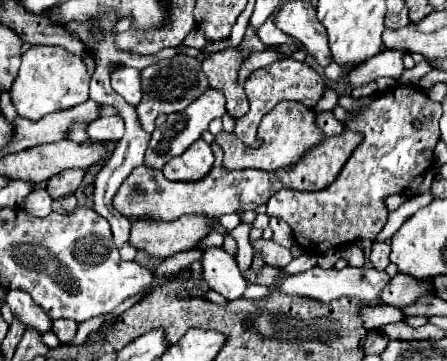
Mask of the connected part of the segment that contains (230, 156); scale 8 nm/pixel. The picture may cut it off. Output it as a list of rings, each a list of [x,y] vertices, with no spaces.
[[[294,101],[278,103],[264,119],[262,119],[262,145],[246,147],[234,133],[220,131],[216,135],[216,143],[224,147],[224,167],[226,169],[260,169],[260,171],[278,171],[282,167],[298,163],[308,151],[312,151],[322,139],[324,133],[316,127],[316,113],[310,107]]]

